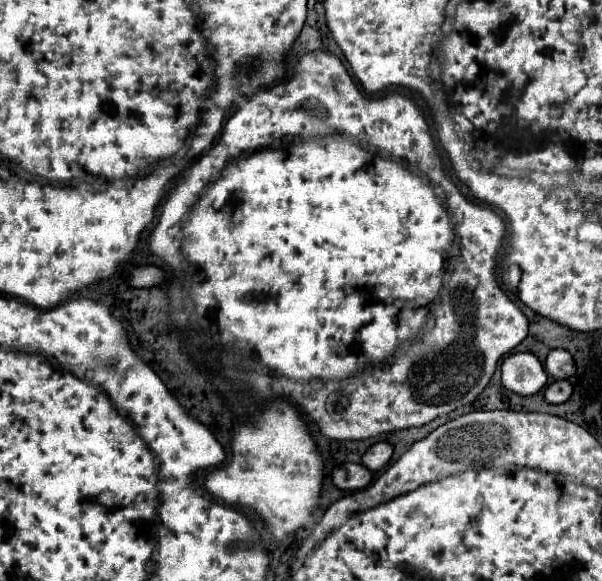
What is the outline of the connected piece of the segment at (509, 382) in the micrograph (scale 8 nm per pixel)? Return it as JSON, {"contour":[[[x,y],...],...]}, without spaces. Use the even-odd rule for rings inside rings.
{"contour":[[[516,352],[506,356],[502,362],[502,386],[520,396],[540,392],[546,380],[548,376],[532,352]]]}

